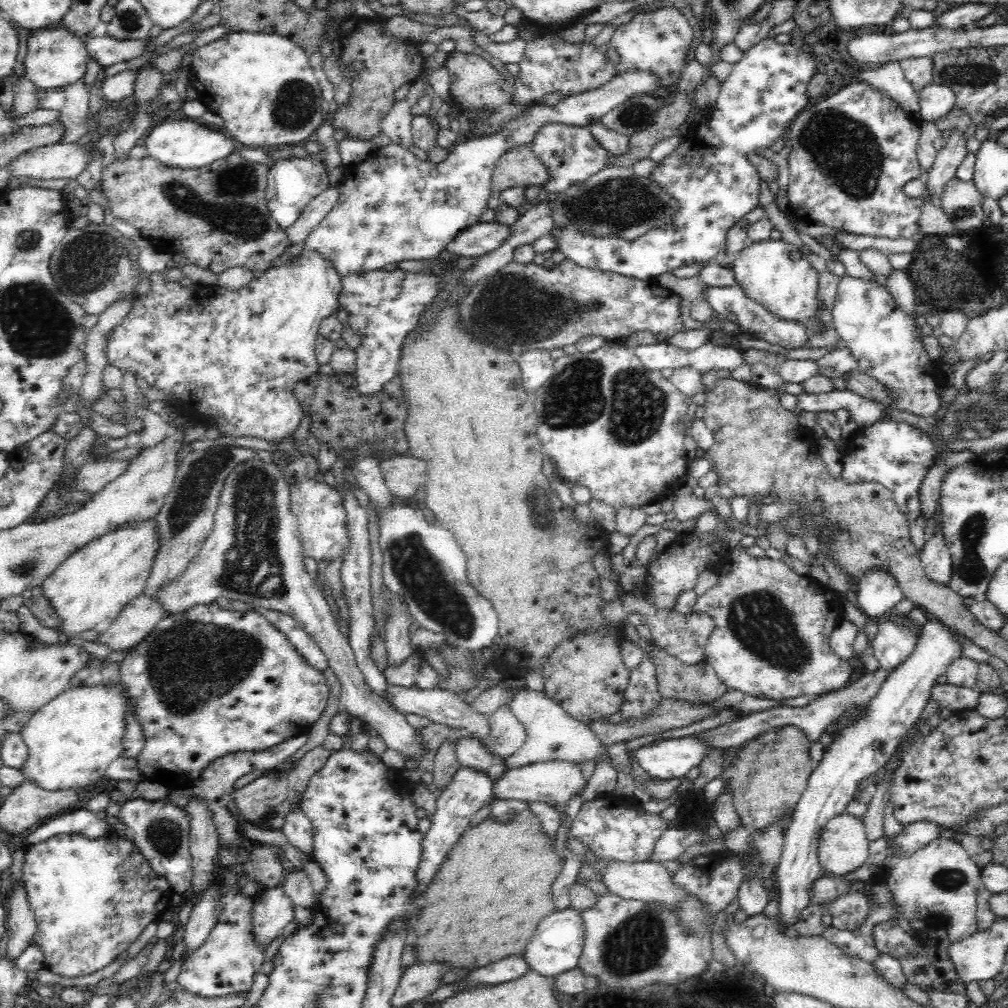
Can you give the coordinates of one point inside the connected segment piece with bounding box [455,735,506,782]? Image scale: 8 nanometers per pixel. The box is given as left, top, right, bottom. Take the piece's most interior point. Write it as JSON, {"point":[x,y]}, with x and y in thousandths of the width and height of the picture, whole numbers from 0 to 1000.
{"point":[467,746]}

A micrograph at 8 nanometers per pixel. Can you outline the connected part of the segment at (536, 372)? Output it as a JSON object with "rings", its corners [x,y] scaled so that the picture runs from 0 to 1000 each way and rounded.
{"rings":[[[524,346],[520,351],[512,353],[520,375],[518,377],[520,386],[526,391],[536,386],[549,371],[550,356],[546,348],[546,346]]]}

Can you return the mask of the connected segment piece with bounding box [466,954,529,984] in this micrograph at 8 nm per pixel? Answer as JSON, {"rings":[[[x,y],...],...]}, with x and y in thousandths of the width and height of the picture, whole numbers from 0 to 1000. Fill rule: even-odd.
{"rings":[[[502,948],[486,958],[480,958],[472,962],[468,968],[462,970],[462,974],[482,974],[482,976],[496,976],[504,974],[524,964],[524,953],[520,948]]]}

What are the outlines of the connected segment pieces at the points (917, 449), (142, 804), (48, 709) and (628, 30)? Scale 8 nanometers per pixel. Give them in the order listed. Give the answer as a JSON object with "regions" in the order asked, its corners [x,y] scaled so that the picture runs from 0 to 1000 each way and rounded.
{"regions":[[[[875,413],[857,427],[851,426],[845,438],[839,437],[835,448],[837,477],[869,477],[885,488],[891,504],[907,516],[912,510],[911,484],[922,464],[928,460],[929,444],[915,426],[895,418],[878,416]]],[[[137,791],[120,797],[118,813],[126,819],[138,846],[146,853],[151,864],[161,869],[178,892],[192,871],[191,851],[188,845],[187,813],[181,800],[171,799],[165,794],[145,794]]],[[[118,681],[65,684],[39,702],[21,725],[28,748],[20,765],[42,784],[78,784],[106,773],[109,757],[122,743],[124,687]]],[[[666,7],[640,10],[623,23],[613,26],[602,44],[601,53],[611,66],[611,73],[623,70],[647,70],[655,76],[657,85],[669,83],[675,77],[677,56],[687,42],[687,34],[683,21],[673,10]]]]}

